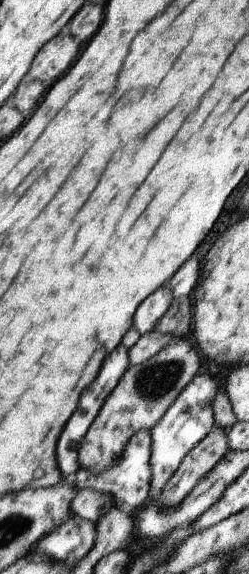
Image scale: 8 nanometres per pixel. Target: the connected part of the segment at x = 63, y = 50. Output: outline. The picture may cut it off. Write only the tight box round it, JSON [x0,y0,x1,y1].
[29,30,79,88]

